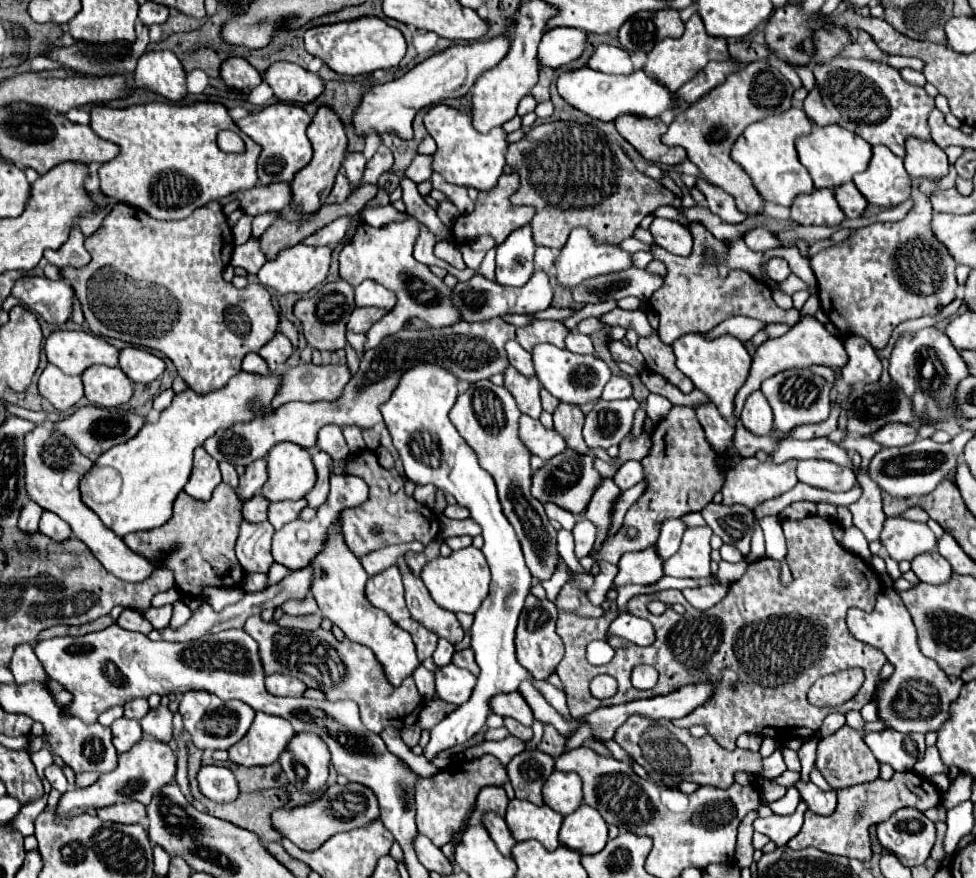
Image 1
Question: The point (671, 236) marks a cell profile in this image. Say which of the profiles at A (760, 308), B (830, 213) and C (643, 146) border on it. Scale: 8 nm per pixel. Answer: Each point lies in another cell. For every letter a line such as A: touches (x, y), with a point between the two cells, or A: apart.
A: touches (673, 253)
B: apart
C: apart

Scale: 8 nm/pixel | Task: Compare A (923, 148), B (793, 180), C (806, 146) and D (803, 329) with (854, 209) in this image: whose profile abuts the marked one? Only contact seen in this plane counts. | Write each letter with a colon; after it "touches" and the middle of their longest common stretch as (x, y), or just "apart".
A: apart
B: apart
C: touches (842, 183)
D: apart

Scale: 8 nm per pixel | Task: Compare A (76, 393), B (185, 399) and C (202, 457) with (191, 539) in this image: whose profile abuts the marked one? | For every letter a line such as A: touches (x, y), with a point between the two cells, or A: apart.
A: apart
B: touches (159, 525)
C: touches (199, 499)

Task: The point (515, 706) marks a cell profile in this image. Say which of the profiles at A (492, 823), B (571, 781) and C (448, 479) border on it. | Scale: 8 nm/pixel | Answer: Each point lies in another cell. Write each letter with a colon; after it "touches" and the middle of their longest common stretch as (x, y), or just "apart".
A: apart
B: apart
C: touches (497, 695)

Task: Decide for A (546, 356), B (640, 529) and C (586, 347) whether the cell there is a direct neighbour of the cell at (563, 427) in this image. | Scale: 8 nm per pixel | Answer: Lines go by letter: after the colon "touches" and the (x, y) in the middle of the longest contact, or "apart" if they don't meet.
A: touches (570, 403)
B: apart
C: apart

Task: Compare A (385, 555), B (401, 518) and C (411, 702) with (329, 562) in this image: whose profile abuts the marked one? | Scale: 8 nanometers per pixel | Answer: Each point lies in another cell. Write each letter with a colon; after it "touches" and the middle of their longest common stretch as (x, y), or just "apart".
A: touches (364, 568)
B: touches (345, 541)
C: touches (378, 661)

